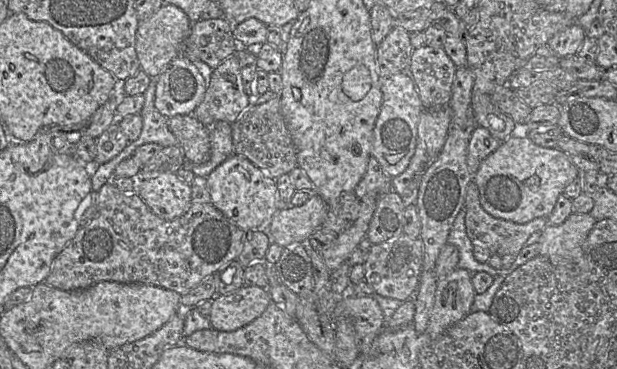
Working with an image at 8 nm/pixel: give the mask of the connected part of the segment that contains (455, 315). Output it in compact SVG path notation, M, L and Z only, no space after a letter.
M456 268L444 279L439 279L432 315L426 330L432 342L471 313L470 308L476 294L472 275L468 270Z

